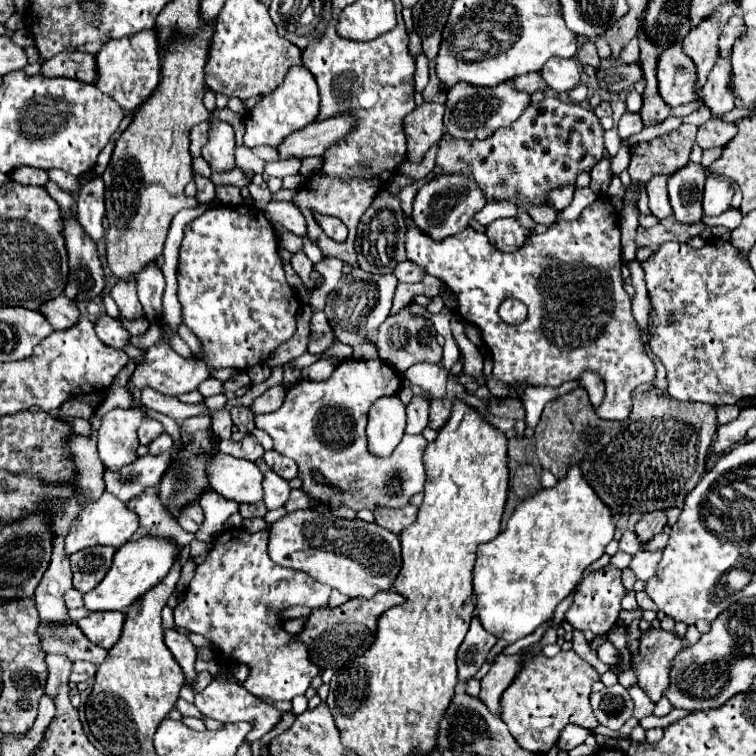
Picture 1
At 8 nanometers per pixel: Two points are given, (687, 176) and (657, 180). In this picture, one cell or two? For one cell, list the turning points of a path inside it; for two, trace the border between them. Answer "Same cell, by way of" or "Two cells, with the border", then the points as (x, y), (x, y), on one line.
Two cells, with the border (668, 177), (667, 190), (669, 193), (669, 200), (673, 209), (673, 219)

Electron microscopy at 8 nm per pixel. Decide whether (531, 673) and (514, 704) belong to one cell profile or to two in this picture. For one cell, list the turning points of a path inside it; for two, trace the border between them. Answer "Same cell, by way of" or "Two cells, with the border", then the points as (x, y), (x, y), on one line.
Same cell, by way of (524, 675)

